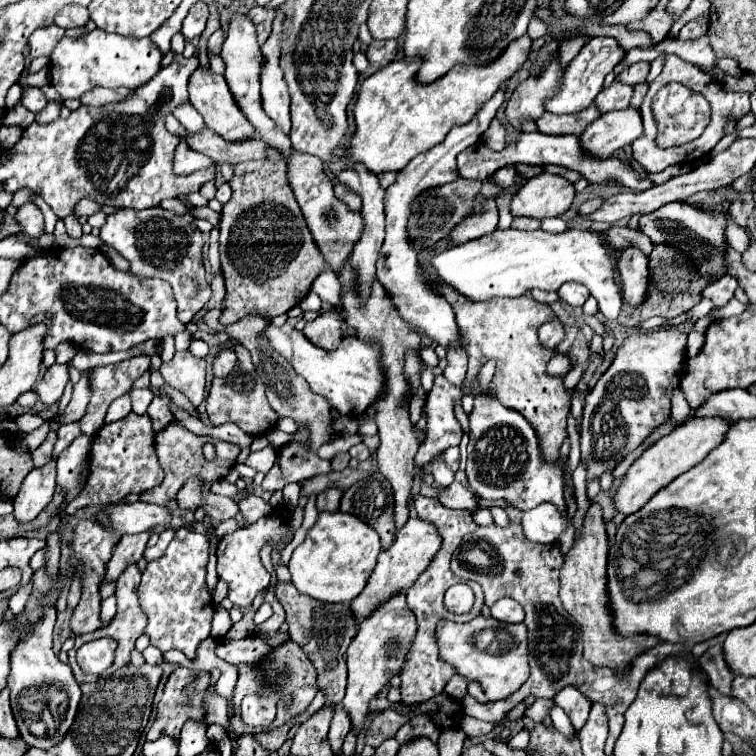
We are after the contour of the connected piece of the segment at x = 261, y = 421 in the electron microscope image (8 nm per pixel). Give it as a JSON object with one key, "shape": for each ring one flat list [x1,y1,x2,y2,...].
{"shape":[[236,345,236,357,238,363,232,369,232,373,224,379,214,377,212,387,210,387,210,395,206,401,206,409,208,409,208,417,212,421,212,425,224,425,224,423,236,423,242,431,250,433,250,435,264,435,266,431,276,427,278,415,272,411,266,395,264,395,264,383,258,377,250,353,248,349,244,349,242,345]]}

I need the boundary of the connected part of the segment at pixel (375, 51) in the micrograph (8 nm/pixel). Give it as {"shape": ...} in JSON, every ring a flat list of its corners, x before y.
{"shape":[[388,39,388,41,374,41,368,49,366,49,366,57,372,63,374,69,382,69,386,67,390,61,394,61,398,53,398,41,396,39]]}

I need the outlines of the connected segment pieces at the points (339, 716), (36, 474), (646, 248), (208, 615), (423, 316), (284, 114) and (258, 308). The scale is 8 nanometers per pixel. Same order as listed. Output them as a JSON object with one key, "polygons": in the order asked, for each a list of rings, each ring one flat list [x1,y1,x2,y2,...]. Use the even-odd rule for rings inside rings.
{"polygons":[[[338,707,336,713,334,713,334,719,332,719,332,725,330,725,330,733,328,733,328,741,330,741,330,747,332,747,334,755,336,755,336,751,340,751,348,731,350,731,348,713,342,707]],[[50,459,42,469,32,469,14,497,14,517,32,521,50,501,56,487,56,461]],[[610,227,604,231,604,239,616,247,616,249,626,249,628,245,636,245,644,255,650,255,652,253,652,241,640,233,640,231,634,231,634,229,628,229,628,227]],[[188,527,176,529,172,543,164,557,146,565,142,583,138,587,140,605,148,615,148,635,160,651,180,649,186,657,196,655,200,641,210,637,212,623,212,595,206,585,208,565,208,539]],[[506,83,500,87,500,91,480,109,480,113,474,115,474,119,466,125,454,127,446,139,432,147,428,153,420,153,416,159,412,159,408,163,408,167,404,167,404,171,400,171,398,179,394,185,390,185,386,189,386,197,384,197,384,211,386,211,386,239,384,245,378,253,378,261,376,261,376,277,378,281,384,285,384,289,388,291,388,295,392,297,400,317,416,327,420,333,424,333,426,337,430,337,434,343,452,349,458,341,458,325,454,321,454,311,452,305,448,305,448,301,438,295,436,291,432,291,424,281,422,281,422,271,418,265,418,257,414,251,412,241,408,241,408,217,412,213,412,201,416,201,416,197,436,185,446,185,456,181,460,175,456,173,456,155,460,151,464,151,466,147,470,147,472,143,476,143,480,139,480,135,488,129,490,121,494,119,498,107,504,101,504,91,506,91]],[[276,13,274,19,274,29,268,41,262,45,262,55,264,55,264,71,262,71,262,109,264,113,288,135,290,133,290,95,286,81,282,77,282,69,278,65,280,57,280,31,282,31,282,13]],[[270,159,240,163,234,167,230,185,234,195,224,205,220,221,220,261,226,283,222,325,234,325,252,313,276,317,290,311,308,295,312,281,326,269,290,191,284,163,272,163]]]}

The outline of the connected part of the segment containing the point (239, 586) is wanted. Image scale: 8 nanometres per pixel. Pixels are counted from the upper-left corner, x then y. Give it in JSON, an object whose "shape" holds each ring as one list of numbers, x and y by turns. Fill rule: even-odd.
{"shape":[[276,517,276,519,258,519,256,523,252,523,246,529,238,529,232,535,226,535,220,539,218,543,218,577,222,581,228,583,228,599,238,605,238,607,250,607,254,597,266,589,270,585,270,573,264,569,264,565,260,563,260,549,266,541,274,543,274,549,278,547,278,543,286,543,292,539,292,535,288,533,288,523,284,517]]}

